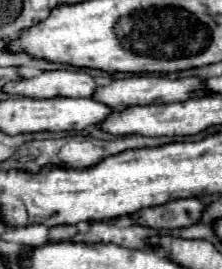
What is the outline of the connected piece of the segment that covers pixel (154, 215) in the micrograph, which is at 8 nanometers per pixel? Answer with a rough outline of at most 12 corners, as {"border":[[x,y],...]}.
{"border":[[199,198],[173,200],[137,212],[147,228],[183,228],[199,222]]}

